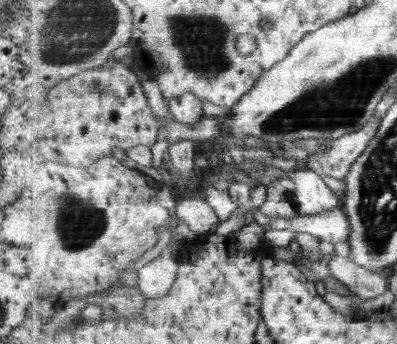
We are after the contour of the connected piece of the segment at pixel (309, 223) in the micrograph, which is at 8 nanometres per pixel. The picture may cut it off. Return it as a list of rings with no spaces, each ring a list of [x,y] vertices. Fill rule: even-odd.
[[[343,205],[335,210],[329,210],[315,216],[298,217],[295,219],[273,219],[263,226],[264,232],[268,230],[292,230],[298,233],[314,234],[325,242],[350,242],[352,223],[344,211]]]

